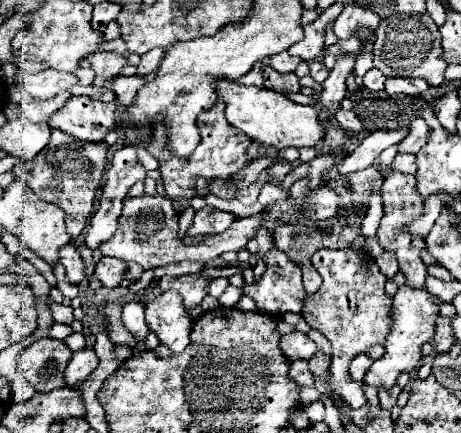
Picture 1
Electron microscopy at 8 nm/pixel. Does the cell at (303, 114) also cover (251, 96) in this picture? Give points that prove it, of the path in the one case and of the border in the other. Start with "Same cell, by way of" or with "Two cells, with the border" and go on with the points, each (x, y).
Same cell, by way of (258, 100)

